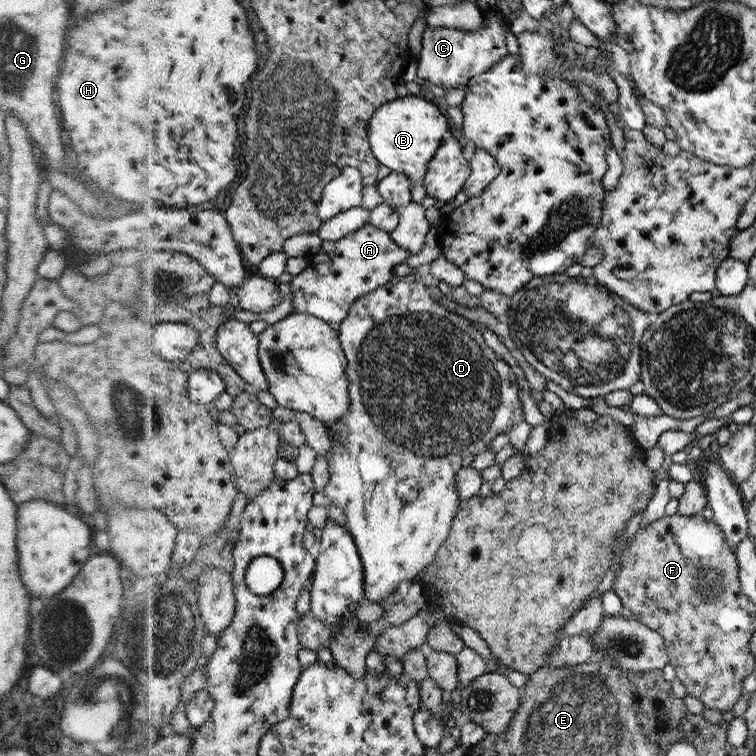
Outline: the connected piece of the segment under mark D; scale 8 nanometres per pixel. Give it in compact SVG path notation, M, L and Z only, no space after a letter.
M416 270L403 277L394 276L391 283L358 299L350 311L350 316L338 326L344 350L349 358L348 376L352 382L352 411L348 413L347 418L330 426L332 432L340 436L341 441L334 443L328 453L327 457L330 459L333 474L332 482L328 484L328 487L316 493L315 505L325 506L328 509L332 506L340 506L345 510L346 526L359 545L360 555L363 557L367 571L368 599L374 603L378 603L384 597L384 593L394 592L398 584L408 585L417 582L420 573L433 563L437 552L451 534L452 520L460 508L460 495L456 489L458 470L470 467L472 460L484 450L488 450L492 440L498 434L507 433L519 422L524 421L524 407L518 395L516 375L512 367L486 344L481 332L473 328L471 320L447 308L442 308L438 301L434 302L424 283L420 278L420 271L416 272Z

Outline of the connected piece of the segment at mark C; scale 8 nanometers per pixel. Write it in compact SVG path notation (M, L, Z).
M496 6L484 14L484 23L476 31L448 27L426 26L422 35L422 53L419 58L418 77L430 85L439 86L447 92L452 89L466 89L477 75L490 71L496 63L508 56L506 30L510 21L504 23L496 13Z

